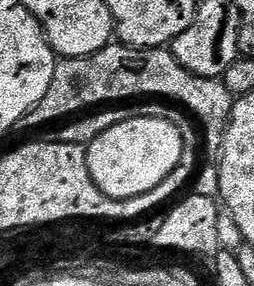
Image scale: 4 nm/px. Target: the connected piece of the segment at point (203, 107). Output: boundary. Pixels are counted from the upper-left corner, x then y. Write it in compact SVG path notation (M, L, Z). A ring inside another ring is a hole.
M110 44L90 56L60 58L54 68L54 80L50 80L50 88L46 88L46 96L42 96L40 103L29 114L22 116L19 129L36 130L47 122L60 124L93 108L124 104L129 100L167 100L169 103L179 104L199 123L202 127L203 149L208 149L212 159L205 166L203 163L194 182L194 193L216 198L220 192L219 156L224 149L224 133L228 131L228 122L232 118L234 99L223 80L203 78L182 68L171 49L135 50L133 46Z

